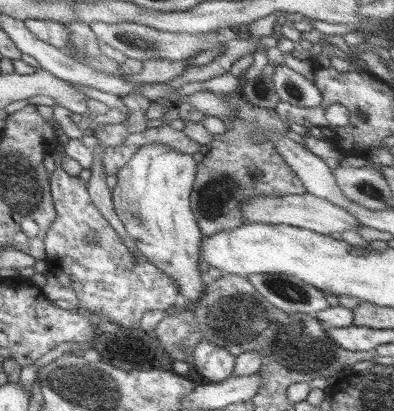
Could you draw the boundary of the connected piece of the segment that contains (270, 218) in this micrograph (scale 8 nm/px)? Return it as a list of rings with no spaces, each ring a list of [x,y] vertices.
[[[308,193],[280,197],[254,197],[240,205],[240,212],[242,212],[242,218],[245,218],[244,223],[294,225],[295,227],[311,230],[324,236],[330,236],[334,232],[344,233],[362,225],[358,219],[354,218],[350,212],[346,212],[344,208],[334,206],[332,202],[322,200],[322,198]]]

